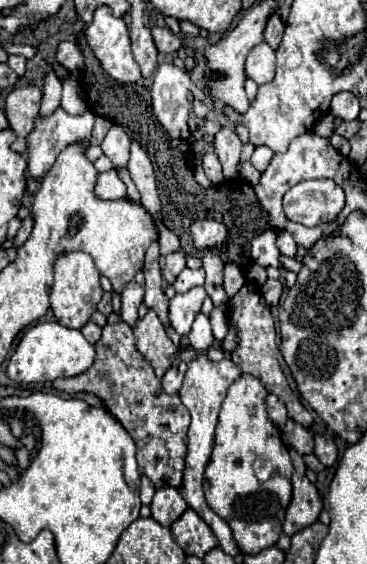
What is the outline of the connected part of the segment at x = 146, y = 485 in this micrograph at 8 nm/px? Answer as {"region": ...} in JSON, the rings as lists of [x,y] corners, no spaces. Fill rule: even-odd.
{"region":[[[142,476],[142,482],[140,482],[140,500],[142,500],[142,504],[148,506],[148,504],[152,502],[154,492],[156,492],[156,488],[154,488],[154,484],[148,480],[148,476]]]}

